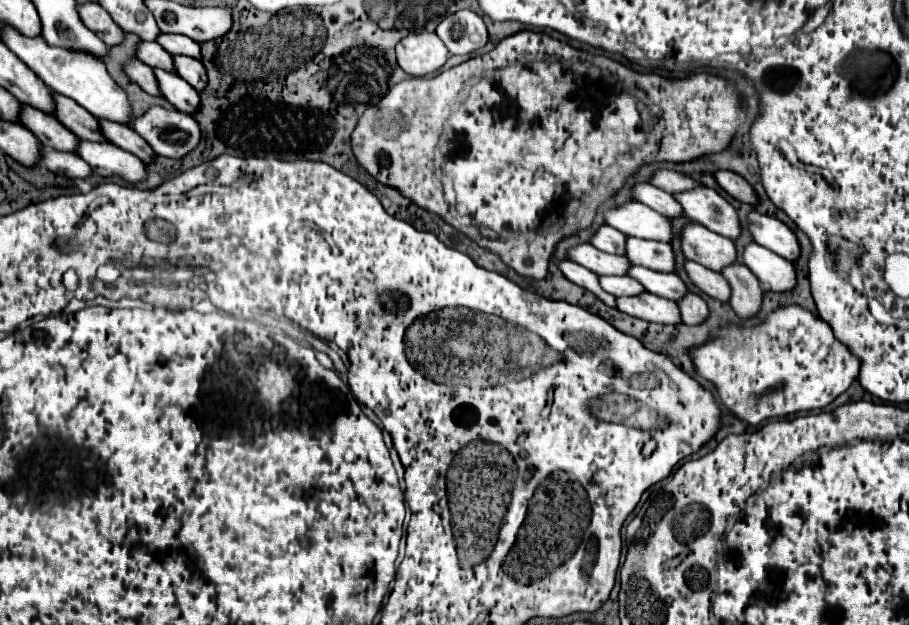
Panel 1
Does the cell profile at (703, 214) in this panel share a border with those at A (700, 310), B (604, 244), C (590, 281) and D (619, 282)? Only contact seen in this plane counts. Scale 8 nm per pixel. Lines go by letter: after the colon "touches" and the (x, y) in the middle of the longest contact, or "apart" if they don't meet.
A: apart
B: apart
C: apart
D: apart

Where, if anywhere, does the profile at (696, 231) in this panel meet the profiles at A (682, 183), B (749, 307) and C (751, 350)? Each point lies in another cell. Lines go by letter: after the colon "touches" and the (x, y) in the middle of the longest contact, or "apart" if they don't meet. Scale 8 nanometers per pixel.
A: apart
B: touches (728, 266)
C: apart

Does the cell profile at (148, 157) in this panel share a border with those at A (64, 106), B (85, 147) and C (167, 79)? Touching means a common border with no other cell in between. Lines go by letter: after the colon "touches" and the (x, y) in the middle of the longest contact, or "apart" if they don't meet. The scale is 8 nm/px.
A: touches (102, 132)
B: touches (127, 151)
C: apart

